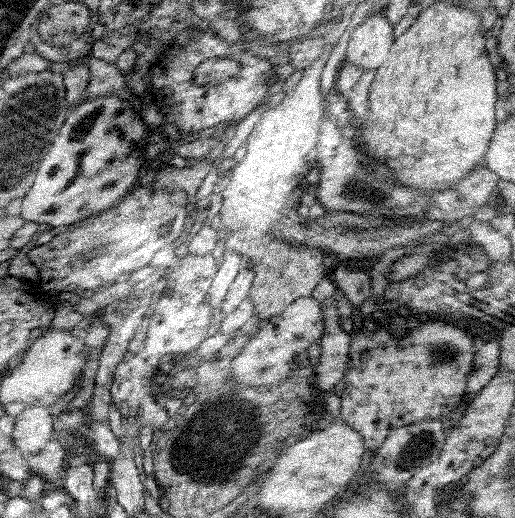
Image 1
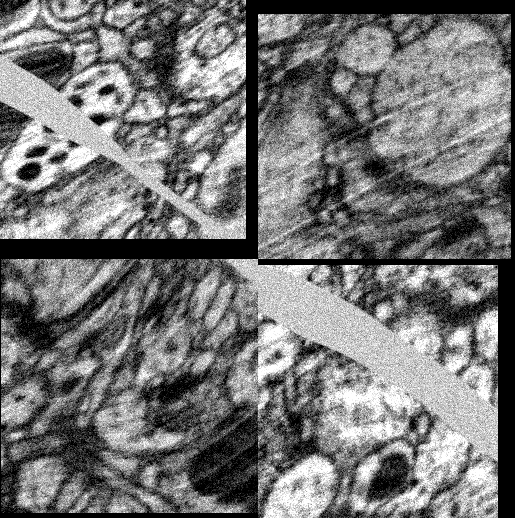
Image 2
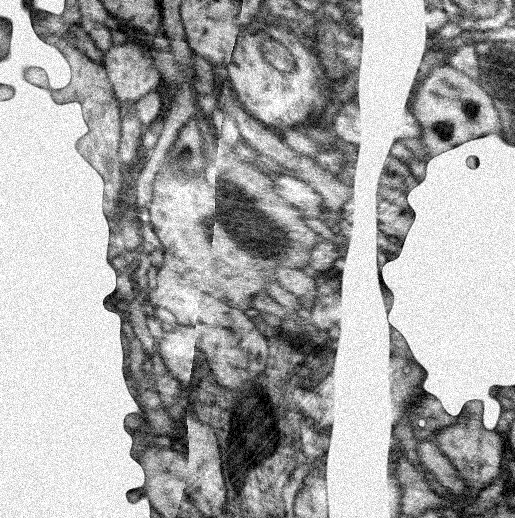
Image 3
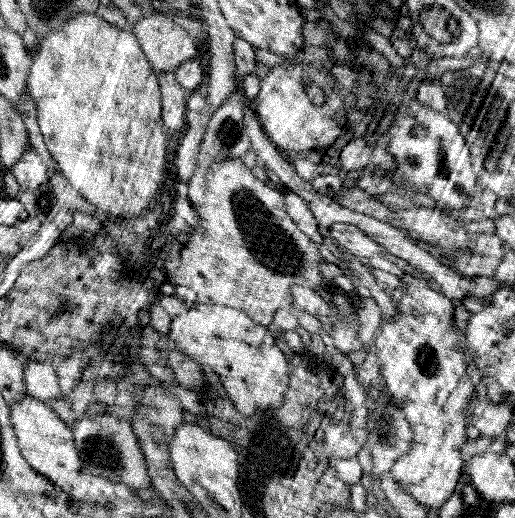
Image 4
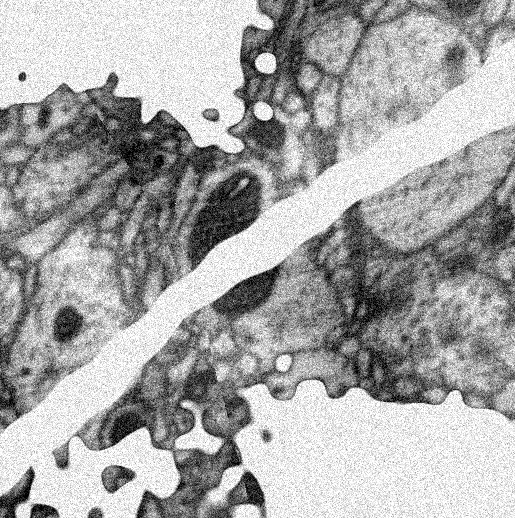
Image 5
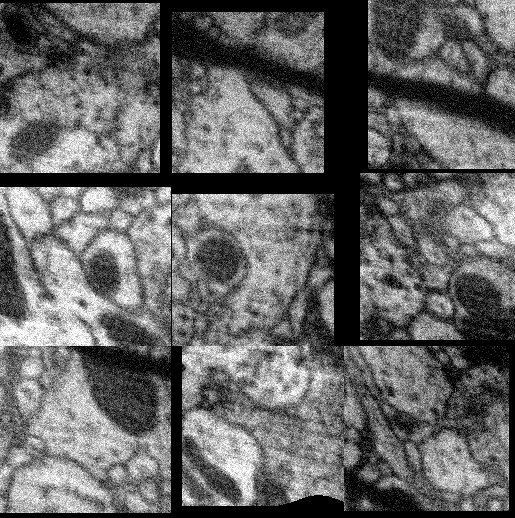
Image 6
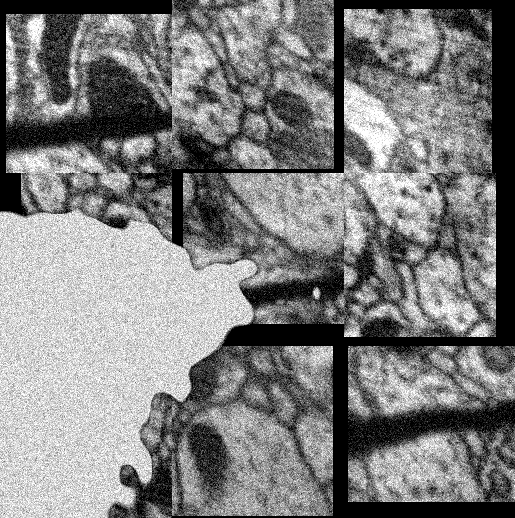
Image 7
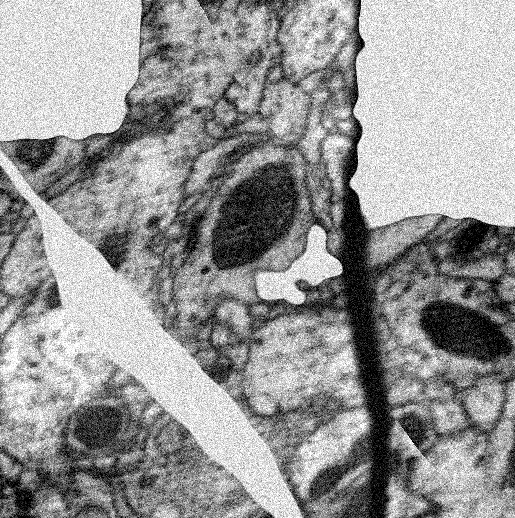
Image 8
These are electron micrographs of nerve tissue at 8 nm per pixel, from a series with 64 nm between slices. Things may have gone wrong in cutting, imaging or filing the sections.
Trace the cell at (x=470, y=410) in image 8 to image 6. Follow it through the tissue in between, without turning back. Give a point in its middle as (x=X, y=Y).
(x=33, y=215)

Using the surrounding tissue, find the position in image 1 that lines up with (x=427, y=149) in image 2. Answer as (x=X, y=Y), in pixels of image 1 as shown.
(x=411, y=152)

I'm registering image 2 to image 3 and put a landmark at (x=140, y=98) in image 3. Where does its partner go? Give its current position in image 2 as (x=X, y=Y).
(x=351, y=76)

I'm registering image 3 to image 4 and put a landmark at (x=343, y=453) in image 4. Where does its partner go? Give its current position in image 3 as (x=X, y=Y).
(x=316, y=426)

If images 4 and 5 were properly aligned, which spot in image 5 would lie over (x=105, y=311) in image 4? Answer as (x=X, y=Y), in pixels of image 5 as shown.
(x=413, y=342)

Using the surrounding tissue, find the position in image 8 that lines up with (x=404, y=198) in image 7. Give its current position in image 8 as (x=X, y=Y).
(x=313, y=33)

